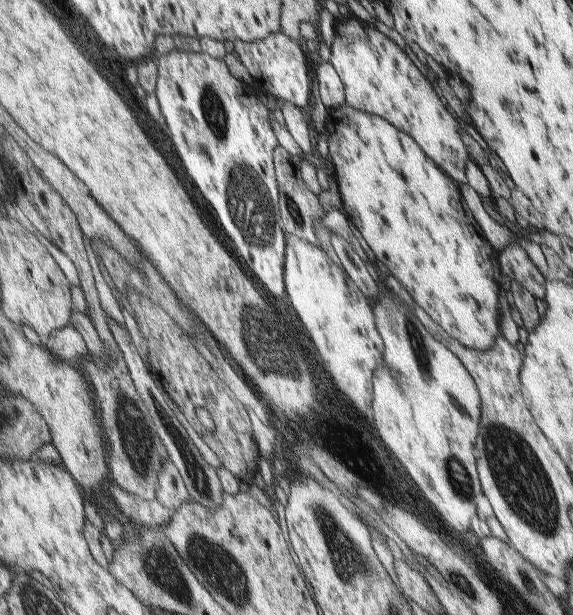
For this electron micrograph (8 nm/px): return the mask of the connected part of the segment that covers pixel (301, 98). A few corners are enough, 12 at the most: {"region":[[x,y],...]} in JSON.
{"region":[[277,32],[235,41],[235,55],[267,93],[310,102],[303,44]]}

